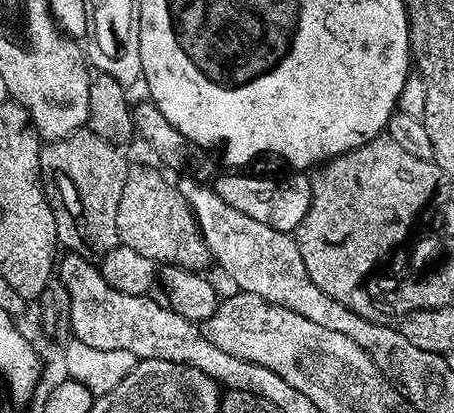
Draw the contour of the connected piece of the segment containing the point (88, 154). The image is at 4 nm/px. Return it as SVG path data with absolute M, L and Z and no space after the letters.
M80 130L64 140L44 143L39 154L39 171L43 173L43 186L57 222L59 243L66 247L68 244L74 255L92 262L103 261L114 248L120 247L117 210L121 208L121 194L125 194L129 163L119 151L105 138L90 130Z

